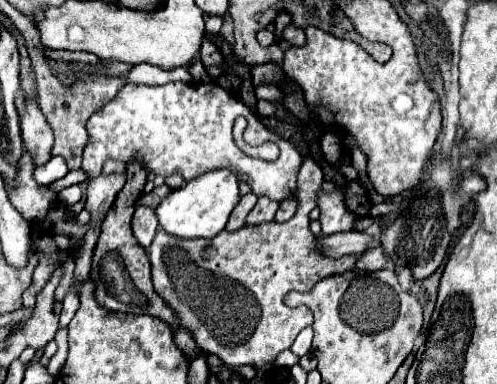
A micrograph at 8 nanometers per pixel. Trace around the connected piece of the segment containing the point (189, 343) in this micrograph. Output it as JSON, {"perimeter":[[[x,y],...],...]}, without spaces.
{"perimeter":[[[129,163],[127,167],[127,183],[119,191],[113,207],[107,213],[107,219],[103,221],[99,243],[93,253],[93,267],[91,267],[91,281],[95,283],[95,297],[101,305],[105,305],[109,311],[123,311],[123,313],[145,313],[159,317],[161,321],[169,323],[169,327],[175,331],[177,339],[175,345],[193,359],[197,353],[203,353],[197,343],[193,343],[193,337],[189,331],[185,331],[179,325],[179,319],[173,317],[173,311],[165,305],[165,301],[155,293],[151,283],[151,263],[147,257],[147,251],[135,241],[131,231],[131,219],[135,213],[135,203],[143,193],[147,181],[147,171],[141,167],[141,163]]]}

